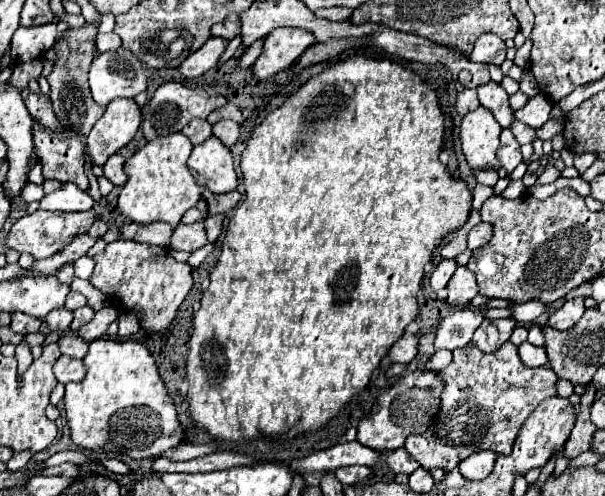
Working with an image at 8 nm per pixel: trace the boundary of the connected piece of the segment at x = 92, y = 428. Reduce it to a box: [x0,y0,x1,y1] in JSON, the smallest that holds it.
[64,339,184,459]

